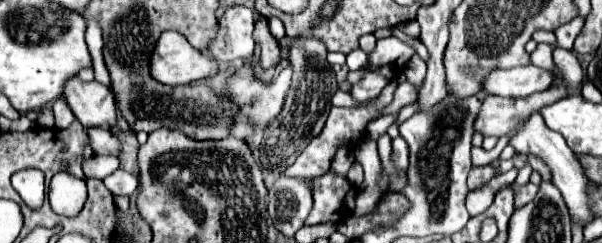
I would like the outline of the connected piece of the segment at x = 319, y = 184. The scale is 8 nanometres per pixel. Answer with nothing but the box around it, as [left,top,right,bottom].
[306,172,354,226]

